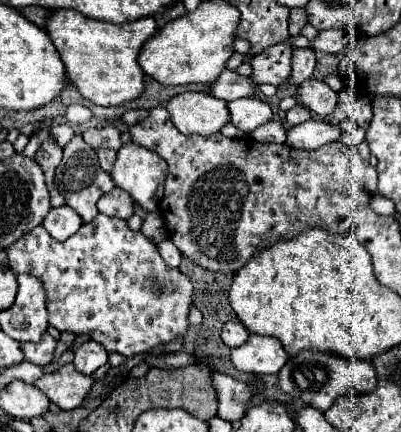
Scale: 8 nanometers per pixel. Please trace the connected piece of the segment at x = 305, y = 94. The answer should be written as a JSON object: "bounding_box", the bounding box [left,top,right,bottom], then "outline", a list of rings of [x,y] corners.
{"bounding_box":[299,79,337,117],"outline":[[[315,79],[305,81],[299,87],[299,97],[309,111],[315,111],[321,117],[327,117],[329,113],[333,113],[337,105],[337,93],[325,81],[315,81]]]}

